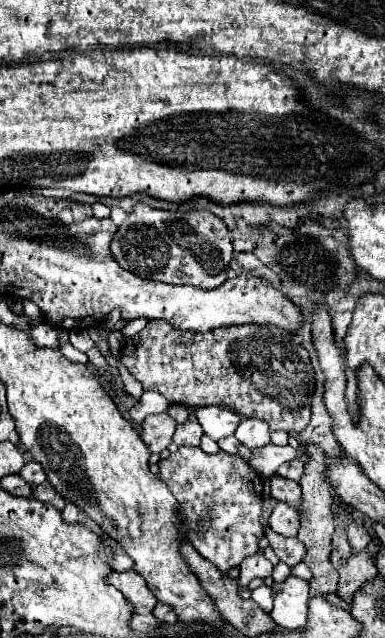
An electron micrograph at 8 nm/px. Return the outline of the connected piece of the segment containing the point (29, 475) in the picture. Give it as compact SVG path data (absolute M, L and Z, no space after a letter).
M36 461L26 463L24 469L20 471L20 477L24 477L24 481L28 481L30 485L38 485L38 483L44 483L46 481L46 473L44 473L42 465L36 463Z

